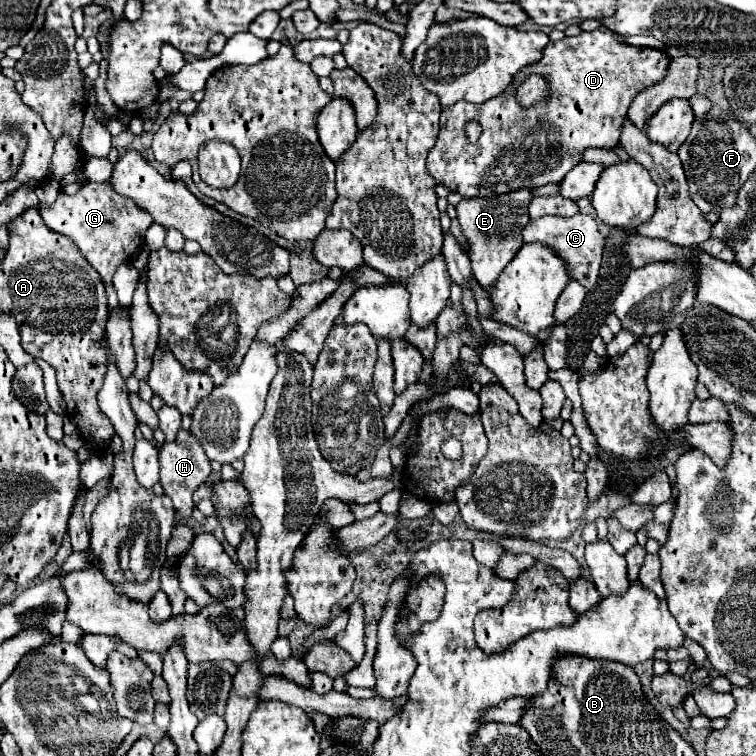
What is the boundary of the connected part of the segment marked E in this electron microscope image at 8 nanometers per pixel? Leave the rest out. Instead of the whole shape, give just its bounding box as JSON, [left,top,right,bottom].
[457,190,533,288]

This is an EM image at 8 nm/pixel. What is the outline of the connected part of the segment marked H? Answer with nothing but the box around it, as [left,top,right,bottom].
[159,428,211,518]

